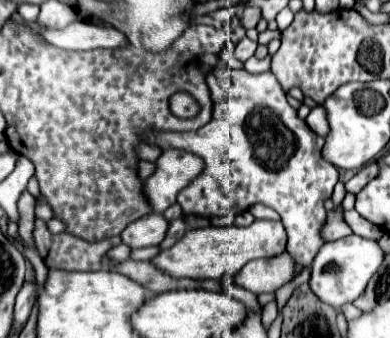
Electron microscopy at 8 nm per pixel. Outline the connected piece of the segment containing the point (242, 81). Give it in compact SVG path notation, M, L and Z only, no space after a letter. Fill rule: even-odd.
M219 65L205 79L213 95L211 121L197 131L149 133L145 139L151 145L161 145L161 149L177 147L191 151L205 161L205 171L177 197L185 217L235 217L255 203L275 209L291 241L287 253L297 263L297 271L293 273L297 277L311 265L319 247L325 243L321 237L327 221L323 203L333 195L333 187L339 181L337 167L321 157L325 139L299 119L271 71L251 75L245 69Z

